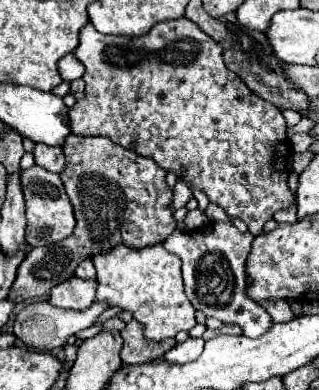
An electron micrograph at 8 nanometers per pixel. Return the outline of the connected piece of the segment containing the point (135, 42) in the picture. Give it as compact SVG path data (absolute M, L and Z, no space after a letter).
M180 17L176 21L164 21L158 23L156 27L152 27L152 31L148 35L142 37L116 37L116 35L102 35L98 33L92 23L88 23L82 31L80 31L80 45L74 51L76 57L84 63L86 73L84 73L84 81L86 81L86 95L84 99L76 101L76 105L68 111L70 117L70 129L74 135L82 135L82 137L108 137L118 145L124 145L132 151L136 151L138 155L150 157L152 161L156 161L164 171L172 171L176 173L176 177L180 181L184 181L190 189L200 189L208 195L210 203L216 203L218 207L222 207L230 217L236 217L240 221L244 221L250 229L252 235L260 235L264 229L264 223L270 221L274 217L274 213L282 211L282 209L290 209L296 205L296 193L288 187L288 161L290 161L290 141L286 135L286 121L284 115L278 107L274 107L272 103L260 99L256 93L252 93L248 89L248 85L234 75L226 63L224 63L224 49L210 39L210 35L204 35L204 31L200 31L200 27L196 27L196 23L190 23L190 19Z

